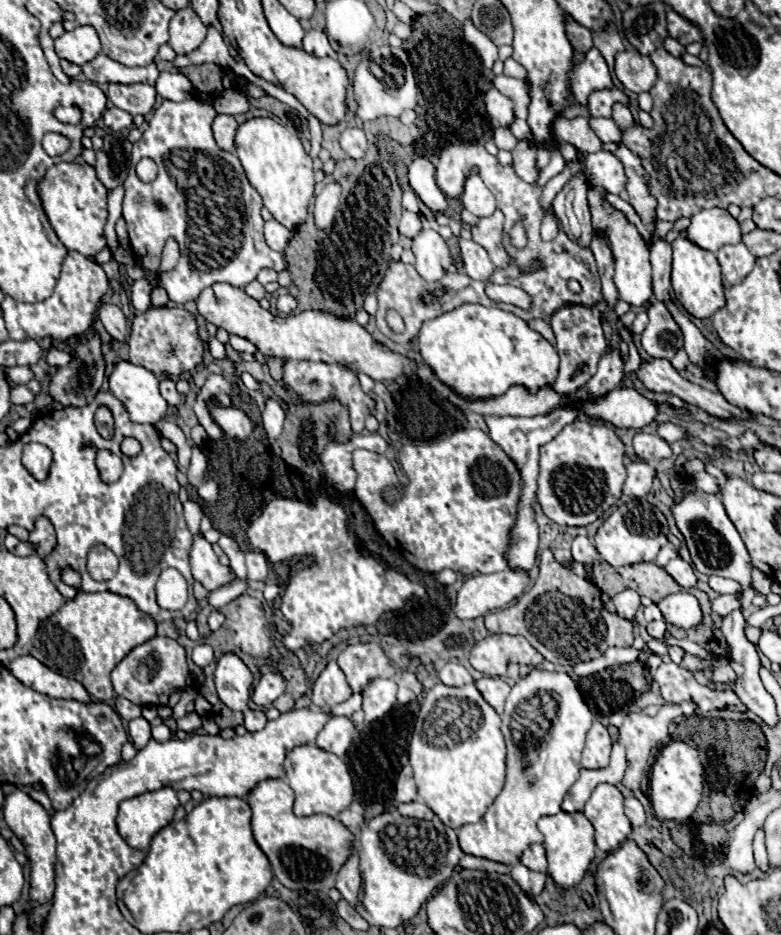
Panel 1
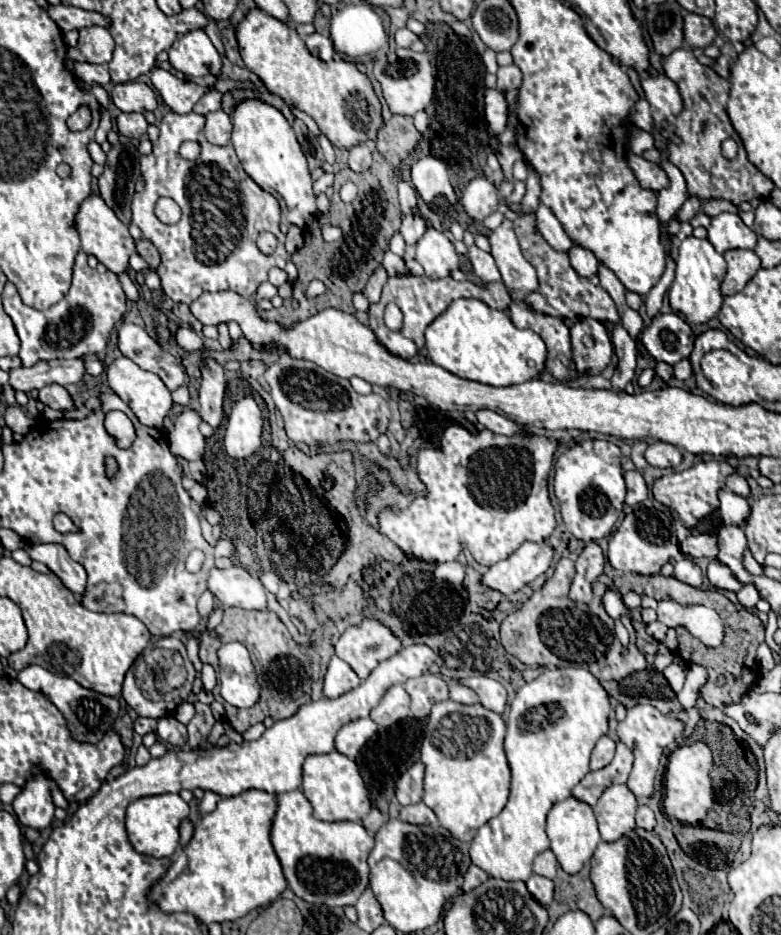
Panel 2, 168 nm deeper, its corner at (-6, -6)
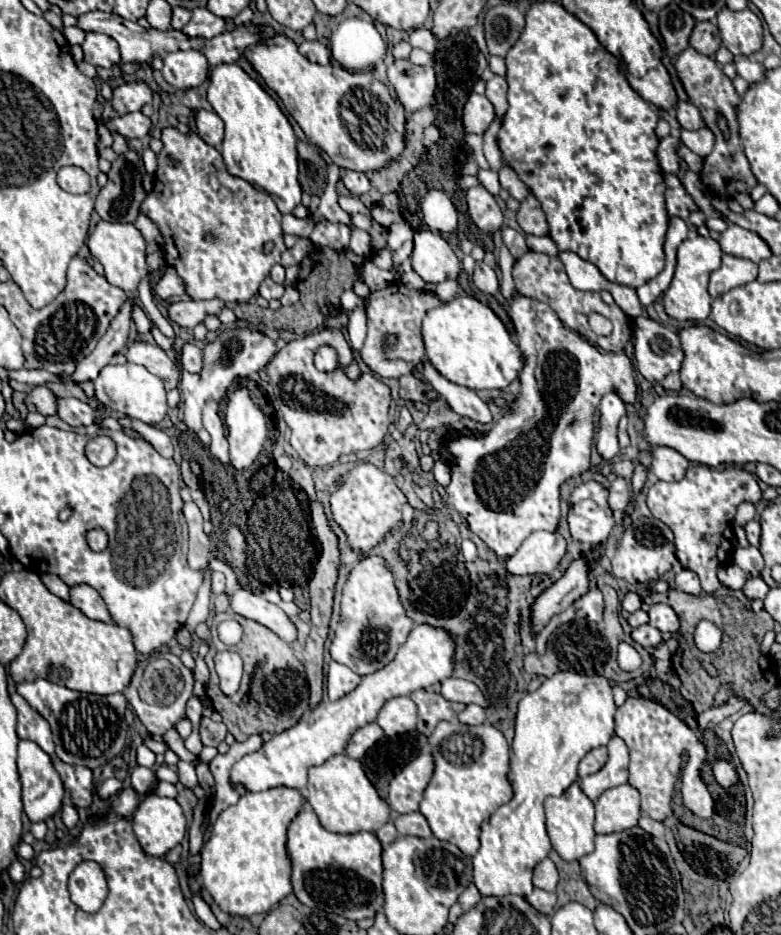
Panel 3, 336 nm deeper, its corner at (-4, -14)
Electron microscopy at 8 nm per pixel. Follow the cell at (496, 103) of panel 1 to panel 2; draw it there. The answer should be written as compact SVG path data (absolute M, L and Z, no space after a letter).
M494 89L486 91L484 113L486 113L486 121L488 121L490 129L496 135L502 135L506 131L506 123L508 123L508 103L500 91L494 91Z

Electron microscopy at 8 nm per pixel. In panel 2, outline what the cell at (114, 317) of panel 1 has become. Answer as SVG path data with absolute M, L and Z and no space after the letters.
M128 321L118 325L118 349L142 369L156 373L170 391L176 391L186 383L186 373L170 351L160 347L140 325Z

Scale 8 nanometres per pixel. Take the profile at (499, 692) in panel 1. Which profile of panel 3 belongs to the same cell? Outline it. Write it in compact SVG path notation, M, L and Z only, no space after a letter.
M456 677L442 681L440 695L448 701L458 701L458 703L466 703L466 705L468 703L476 703L480 707L488 705L484 695L480 693L480 689L472 681L464 681L464 679L456 679Z

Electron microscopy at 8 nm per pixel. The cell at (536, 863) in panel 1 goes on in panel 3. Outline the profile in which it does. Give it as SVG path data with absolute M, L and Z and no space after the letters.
M546 857L542 859L536 867L534 867L534 879L532 879L534 887L544 889L544 891L554 891L556 883L558 883L558 871L556 865Z

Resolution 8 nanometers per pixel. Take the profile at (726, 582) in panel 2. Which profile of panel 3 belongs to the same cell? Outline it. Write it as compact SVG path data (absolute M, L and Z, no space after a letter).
M734 563L724 565L724 567L718 571L718 577L720 577L720 581L724 583L724 587L728 587L728 589L742 589L742 585L744 585L744 581L746 581L744 571L742 571L738 565L734 565Z

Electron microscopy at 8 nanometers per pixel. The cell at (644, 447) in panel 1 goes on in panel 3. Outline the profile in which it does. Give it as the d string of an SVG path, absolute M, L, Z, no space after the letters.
M654 447L650 471L660 481L680 481L688 467L690 467L690 461L684 459L684 455L680 455L676 449L672 449L672 447Z

